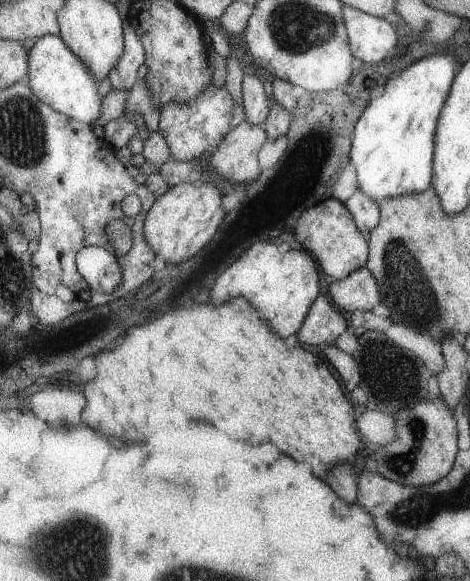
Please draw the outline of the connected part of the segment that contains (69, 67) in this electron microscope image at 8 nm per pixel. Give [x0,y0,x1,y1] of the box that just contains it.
[25,36,101,125]

